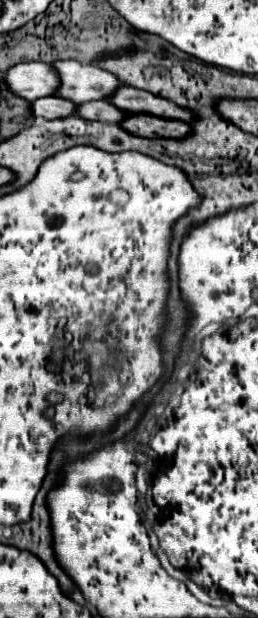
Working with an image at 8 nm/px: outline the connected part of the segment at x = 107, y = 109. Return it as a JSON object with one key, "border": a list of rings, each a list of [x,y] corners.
{"border":[[[87,102],[87,104],[79,104],[79,112],[75,112],[75,116],[87,118],[87,120],[99,120],[99,122],[113,122],[117,124],[119,120],[123,120],[123,112],[119,108],[115,108],[109,102]]]}

